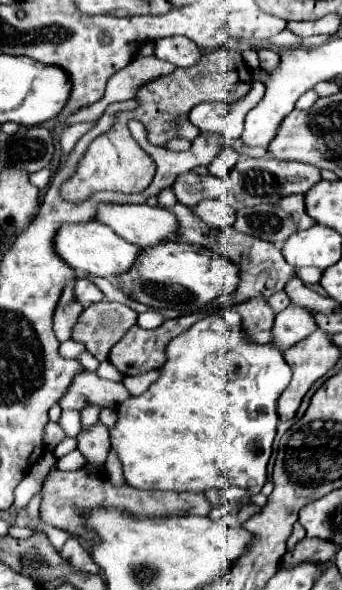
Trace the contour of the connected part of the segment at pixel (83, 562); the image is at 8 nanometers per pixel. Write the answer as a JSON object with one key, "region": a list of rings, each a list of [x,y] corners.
{"region":[[[70,537],[60,553],[72,567],[86,573],[98,573],[98,565],[92,561],[92,555],[86,551],[82,541],[78,537]]]}

